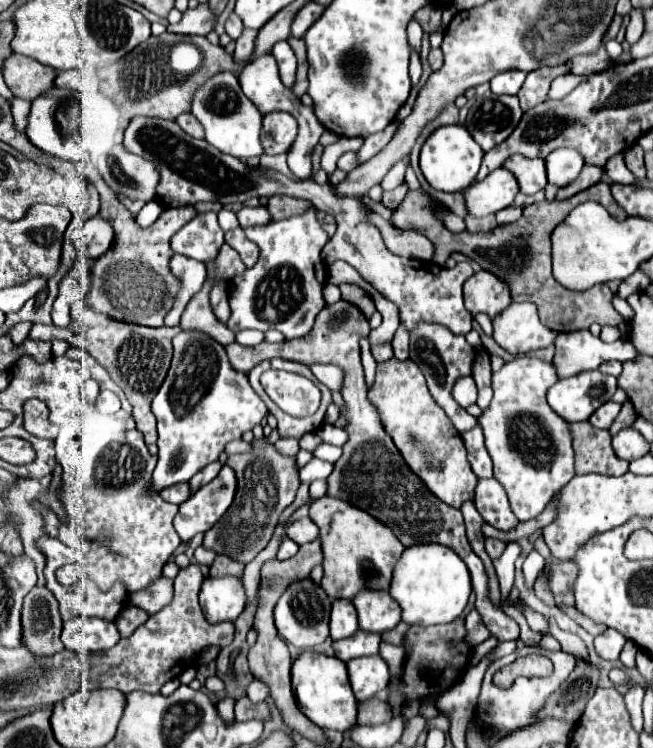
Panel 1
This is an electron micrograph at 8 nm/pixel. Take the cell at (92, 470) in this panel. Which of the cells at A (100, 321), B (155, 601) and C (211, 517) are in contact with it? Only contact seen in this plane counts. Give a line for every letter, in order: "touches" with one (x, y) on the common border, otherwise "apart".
A: touches (142, 435)
B: touches (145, 587)
C: touches (174, 526)

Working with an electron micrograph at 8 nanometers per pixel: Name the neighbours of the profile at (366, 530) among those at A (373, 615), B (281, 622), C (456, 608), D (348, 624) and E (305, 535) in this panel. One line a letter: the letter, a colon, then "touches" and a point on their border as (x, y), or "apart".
A: touches (369, 589)
B: touches (325, 592)
C: touches (394, 568)
D: touches (342, 598)
E: touches (316, 525)

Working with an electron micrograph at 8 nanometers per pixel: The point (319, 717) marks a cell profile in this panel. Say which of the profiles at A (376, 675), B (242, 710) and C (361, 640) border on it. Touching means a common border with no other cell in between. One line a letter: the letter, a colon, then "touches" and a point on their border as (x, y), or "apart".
A: touches (350, 684)
B: apart
C: touches (340, 659)

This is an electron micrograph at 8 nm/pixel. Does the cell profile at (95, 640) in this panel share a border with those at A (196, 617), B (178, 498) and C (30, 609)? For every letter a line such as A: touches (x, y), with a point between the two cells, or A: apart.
A: touches (100, 650)
B: apart
C: touches (61, 640)

